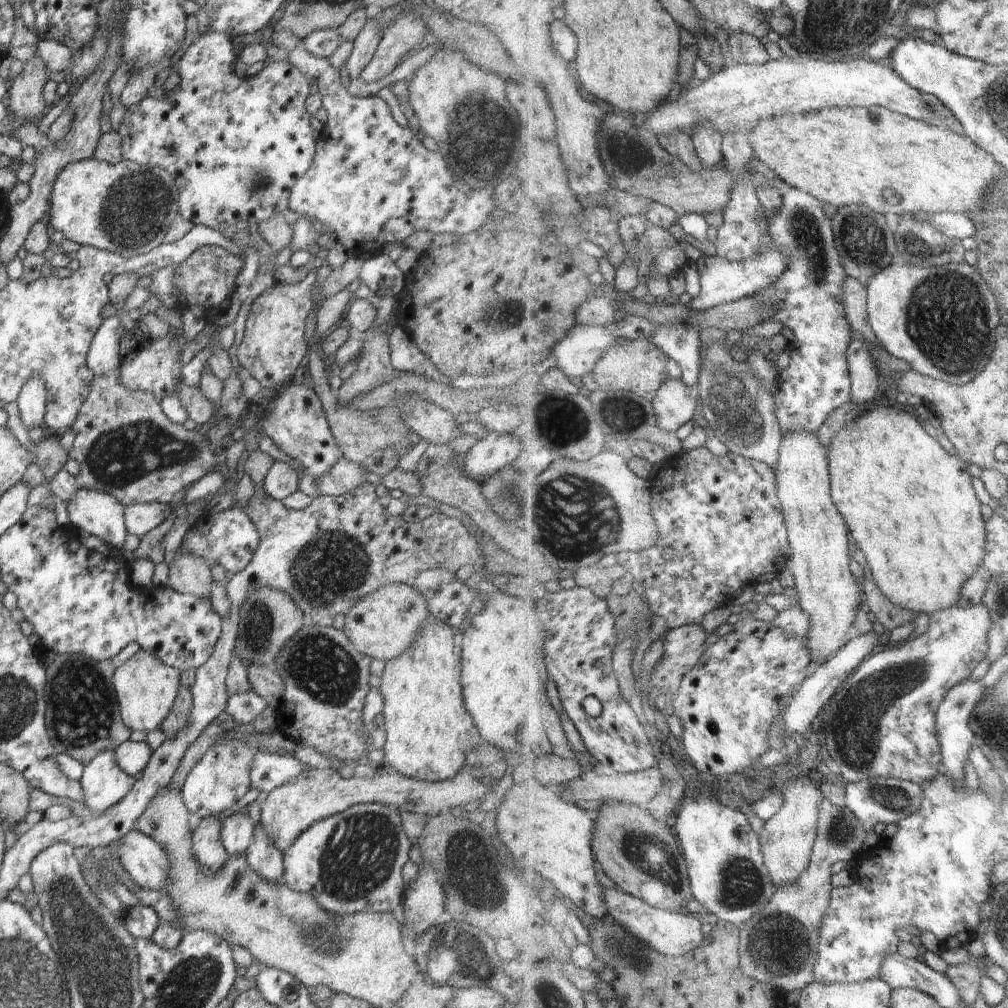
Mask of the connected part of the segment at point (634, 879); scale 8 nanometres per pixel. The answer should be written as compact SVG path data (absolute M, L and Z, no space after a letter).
M626 802L604 804L594 814L597 861L619 888L656 908L680 911L688 906L694 898L689 862L675 827L660 822L648 807Z

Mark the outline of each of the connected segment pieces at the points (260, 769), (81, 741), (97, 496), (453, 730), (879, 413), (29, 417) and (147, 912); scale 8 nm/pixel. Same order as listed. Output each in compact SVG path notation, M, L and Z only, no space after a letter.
M258 751L250 768L250 790L270 792L278 786L306 776L308 765L296 760L292 754L278 755Z
M57 654L54 662L45 668L45 723L48 738L52 741L57 754L67 754L86 765L92 758L98 756L98 752L115 750L123 742L129 740L131 730L128 730L122 722L116 693L112 686L112 674L114 674L115 667L112 660L96 662L83 654Z
M80 488L67 503L70 522L100 538L112 548L122 549L129 532L124 522L124 506L114 496L100 490Z
M428 618L410 648L404 650L398 658L385 662L379 686L383 698L382 712L386 731L383 768L398 771L419 781L444 781L454 778L454 775L465 768L466 753L483 742L462 698L461 631L462 629L448 626L438 618Z
M871 407L868 413L862 418L856 418L850 422L836 438L829 447L829 459L831 464L831 471L833 474L833 497L837 502L838 508L845 515L847 522L850 522L850 530L852 536L856 538L856 542L860 544L860 548L866 552L866 558L874 570L875 582L877 586L883 591L886 598L891 600L896 606L913 610L920 614L930 614L938 612L938 610L946 610L952 608L960 602L962 598L962 588L964 584L976 575L980 570L980 566L986 560L987 542L989 541L989 530L987 529L987 521L984 520L982 514L982 503L974 482L972 482L972 474L966 466L966 462L960 456L952 456L950 452L946 452L942 448L942 444L930 436L930 432L920 424L921 420L904 409L897 409L894 407Z
M32 376L20 390L18 400L20 418L26 430L38 428L43 422L47 400L46 384L38 376Z
M142 904L136 906L122 905L117 915L134 938L145 938L146 940L151 938L161 921L153 908Z

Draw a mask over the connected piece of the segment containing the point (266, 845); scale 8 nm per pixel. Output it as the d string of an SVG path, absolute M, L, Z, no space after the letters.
M257 823L252 834L252 844L246 848L245 859L250 868L270 884L283 882L283 853L275 846L266 830Z

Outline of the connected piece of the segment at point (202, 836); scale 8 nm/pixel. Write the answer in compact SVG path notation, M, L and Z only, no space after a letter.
M216 814L200 819L192 833L192 854L202 870L206 870L208 874L216 874L230 858L221 840L220 817Z

